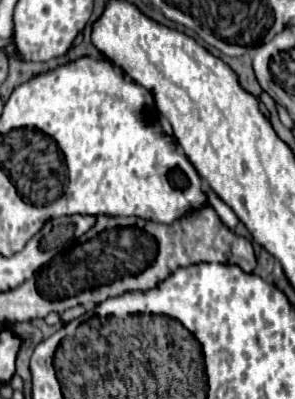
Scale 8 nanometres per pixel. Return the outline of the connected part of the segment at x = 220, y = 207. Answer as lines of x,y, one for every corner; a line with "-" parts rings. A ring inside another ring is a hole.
209,189
206,193
208,204
211,204
225,226
234,230
239,220
232,209
226,205
211,189

